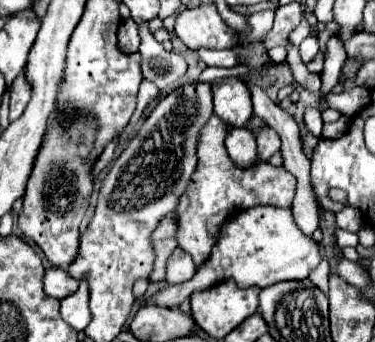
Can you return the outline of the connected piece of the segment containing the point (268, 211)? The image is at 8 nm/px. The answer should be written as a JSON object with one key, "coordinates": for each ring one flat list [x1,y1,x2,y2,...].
{"coordinates":[[257,205,235,213,221,225,219,239,213,245,209,259,199,267,193,279,163,289,147,303,161,307,179,307,195,291,205,291,227,279,233,279,239,287,267,287,287,279,305,279,319,265,319,261,319,245,303,235,291,215,291,209]]}

